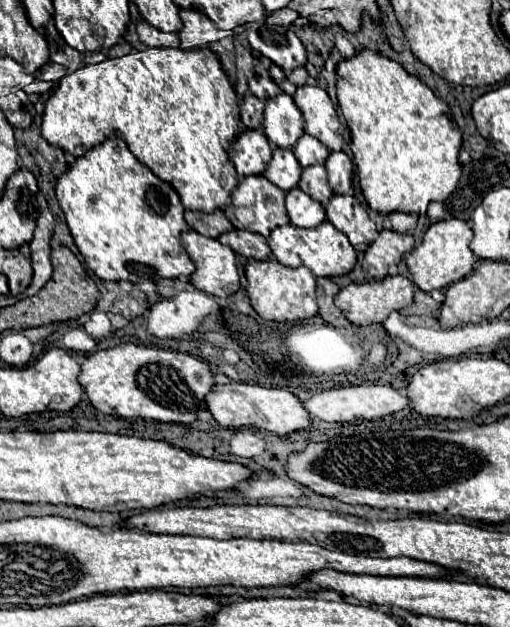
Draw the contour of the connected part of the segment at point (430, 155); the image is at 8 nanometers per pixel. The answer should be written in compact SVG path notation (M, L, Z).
M362 50L354 58L340 62L336 74L338 104L352 134L353 163L368 206L380 214L406 212L422 216L430 202L444 202L454 192L462 174L458 162L462 132L452 122L446 102L436 98L424 82L410 76L398 62L372 50Z

